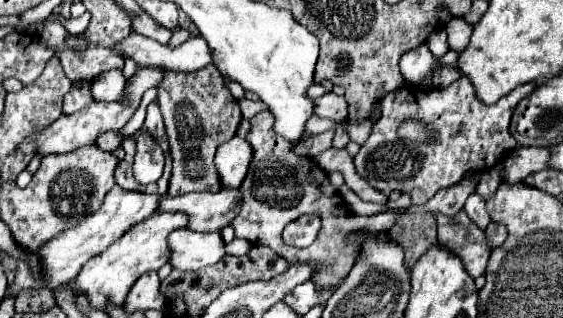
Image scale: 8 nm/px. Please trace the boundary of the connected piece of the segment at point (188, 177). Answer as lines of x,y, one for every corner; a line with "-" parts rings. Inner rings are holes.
209,65
197,73
165,73
159,89
159,107
165,121
169,149
173,157
173,173
169,195
185,195
193,191
219,191
221,179
215,169
215,151
221,143
235,137
243,119
239,103
225,87
217,67

